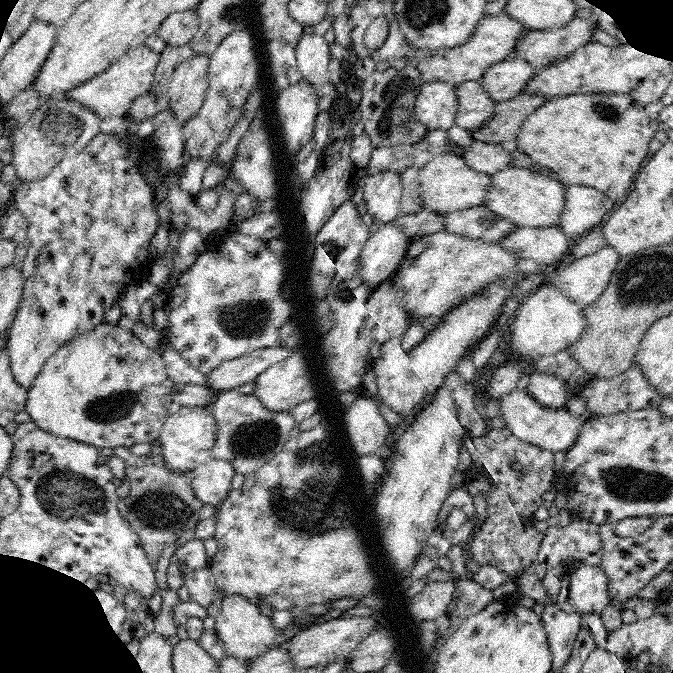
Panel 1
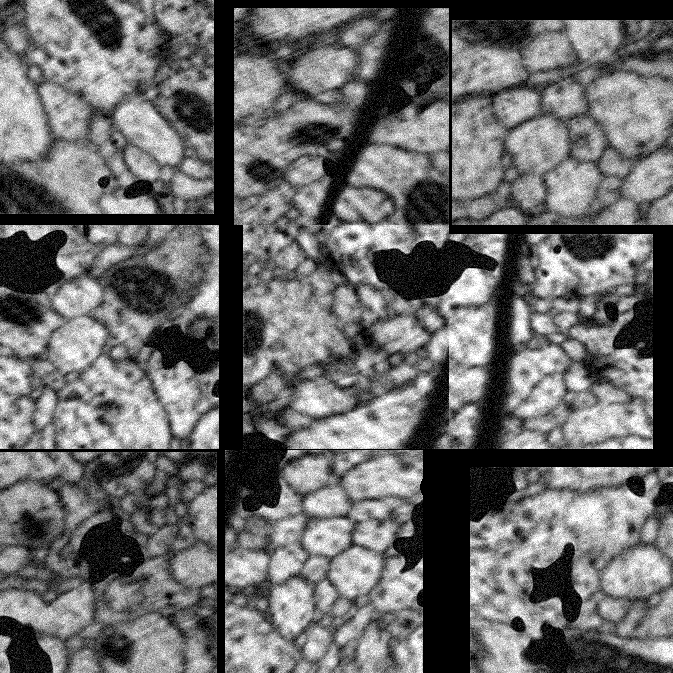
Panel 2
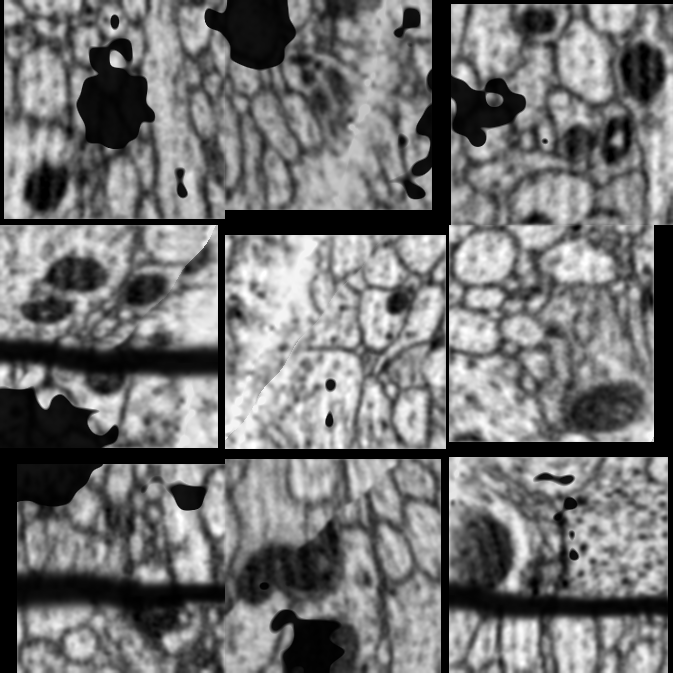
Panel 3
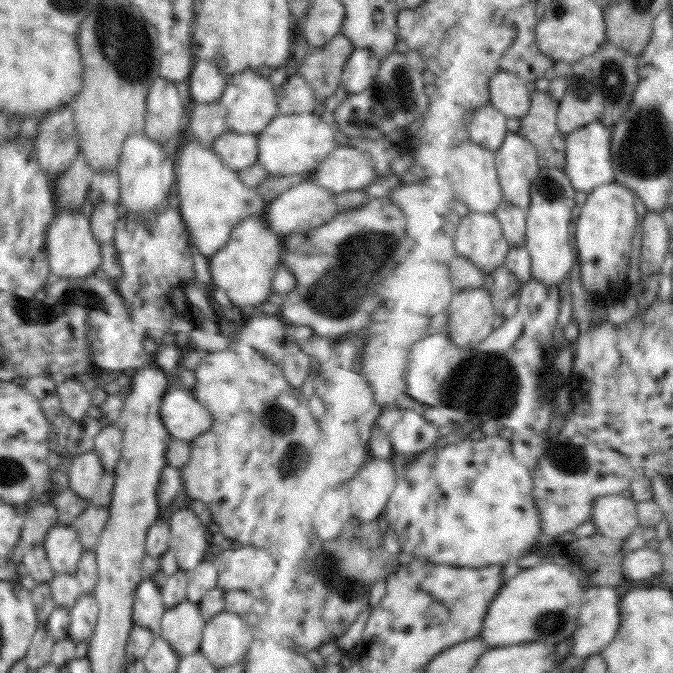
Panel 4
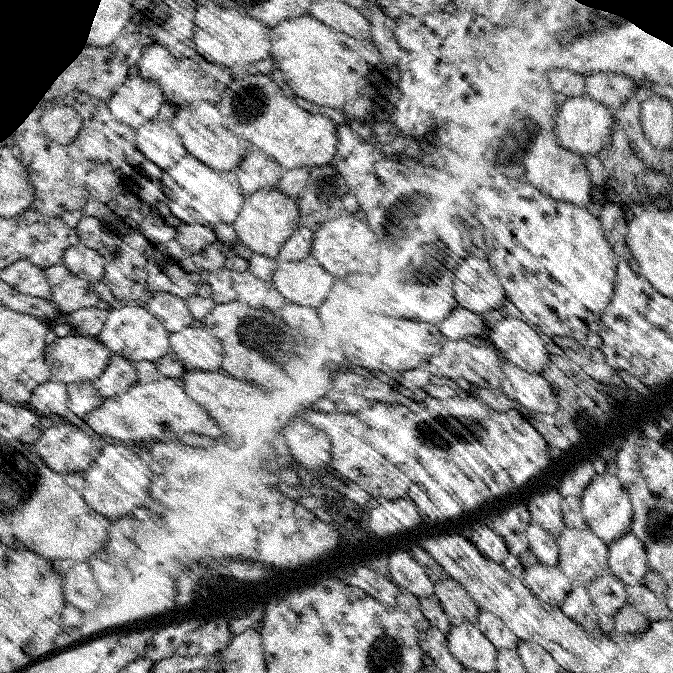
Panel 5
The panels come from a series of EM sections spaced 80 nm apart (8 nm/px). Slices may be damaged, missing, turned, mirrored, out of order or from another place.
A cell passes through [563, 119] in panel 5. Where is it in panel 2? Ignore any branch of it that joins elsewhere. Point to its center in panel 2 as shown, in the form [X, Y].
[633, 576]

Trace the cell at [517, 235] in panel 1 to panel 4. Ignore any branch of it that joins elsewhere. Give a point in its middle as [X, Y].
[207, 124]

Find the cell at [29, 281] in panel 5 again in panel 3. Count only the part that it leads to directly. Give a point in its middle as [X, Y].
[278, 178]

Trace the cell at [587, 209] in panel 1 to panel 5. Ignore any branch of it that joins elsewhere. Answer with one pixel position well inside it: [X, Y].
[49, 398]

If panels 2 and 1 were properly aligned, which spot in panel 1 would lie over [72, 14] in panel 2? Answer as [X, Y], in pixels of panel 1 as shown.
[666, 474]

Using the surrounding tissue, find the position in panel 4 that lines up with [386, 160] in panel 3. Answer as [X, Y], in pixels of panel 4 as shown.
[450, 37]

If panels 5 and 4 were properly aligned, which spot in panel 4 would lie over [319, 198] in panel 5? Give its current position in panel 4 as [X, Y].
[505, 282]

